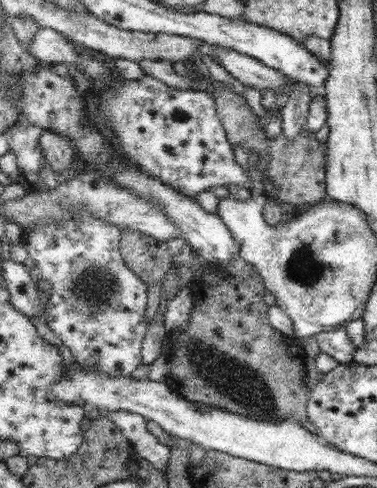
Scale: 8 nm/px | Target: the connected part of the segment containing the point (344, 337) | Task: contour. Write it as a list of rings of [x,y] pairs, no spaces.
[[[345,325],[319,332],[315,336],[321,352],[335,358],[338,364],[348,364],[355,361],[356,341],[352,341]]]

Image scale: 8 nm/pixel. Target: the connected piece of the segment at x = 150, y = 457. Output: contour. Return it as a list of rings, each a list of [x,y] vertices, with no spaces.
[[[116,412],[112,414],[116,425],[122,427],[126,437],[132,441],[137,454],[148,460],[153,466],[165,470],[168,460],[168,449],[158,438],[148,430],[147,420],[141,414],[132,412]]]

